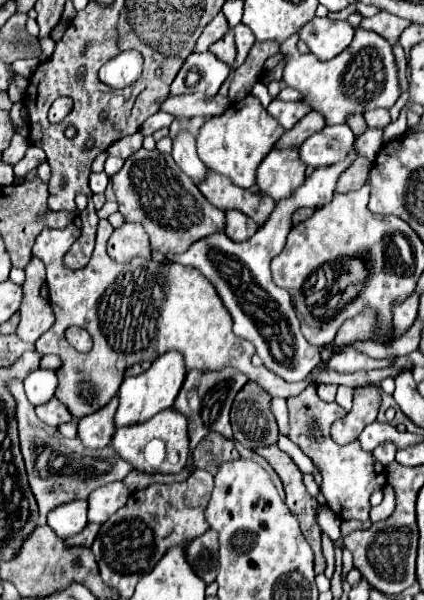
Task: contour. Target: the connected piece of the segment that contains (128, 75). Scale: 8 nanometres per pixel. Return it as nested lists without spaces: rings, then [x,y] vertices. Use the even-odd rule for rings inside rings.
[[[123,51],[99,69],[99,81],[111,89],[123,89],[139,79],[141,69],[143,57],[139,51]]]

